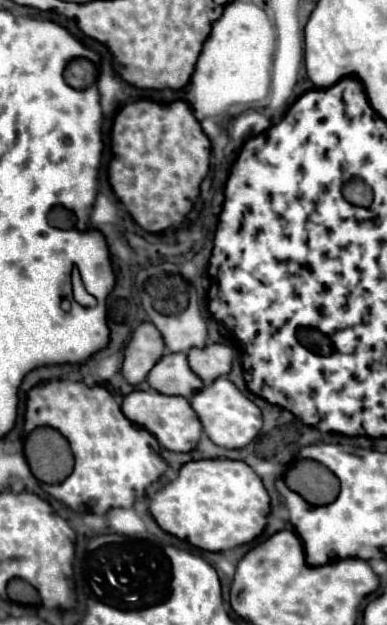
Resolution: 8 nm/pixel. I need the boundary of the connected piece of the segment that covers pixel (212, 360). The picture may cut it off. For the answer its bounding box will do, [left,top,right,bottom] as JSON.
[187,345,233,385]

